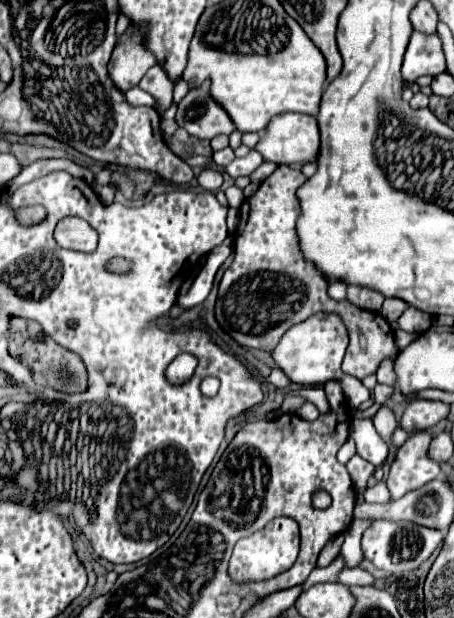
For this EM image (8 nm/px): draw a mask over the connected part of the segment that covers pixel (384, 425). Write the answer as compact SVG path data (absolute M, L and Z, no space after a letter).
M381 406L377 410L377 414L373 416L373 422L375 422L375 428L377 432L385 438L385 442L389 444L389 456L387 456L387 466L393 464L393 456L397 452L397 446L393 444L393 432L397 430L397 420L395 420L395 414L387 408L387 406Z

